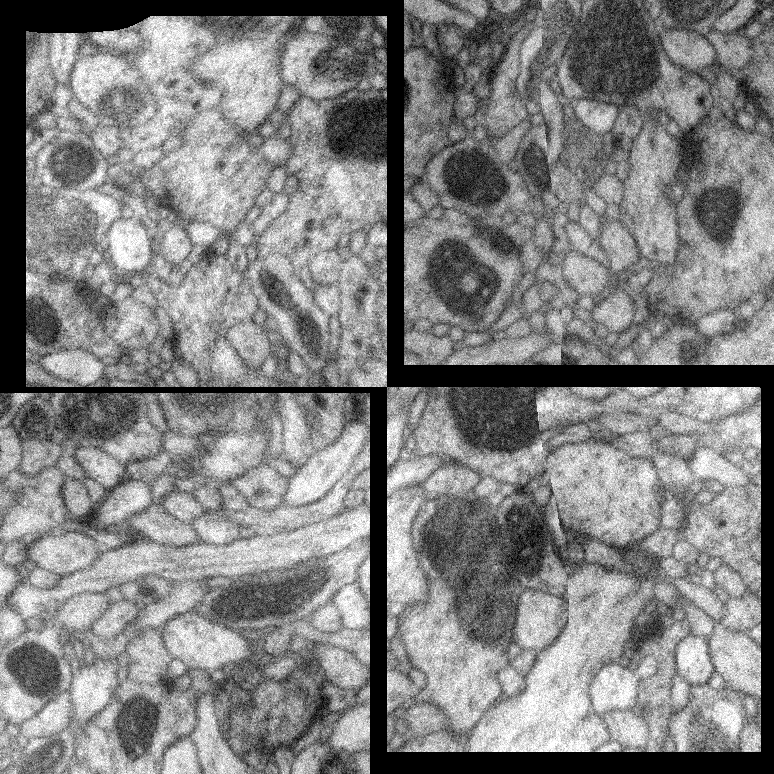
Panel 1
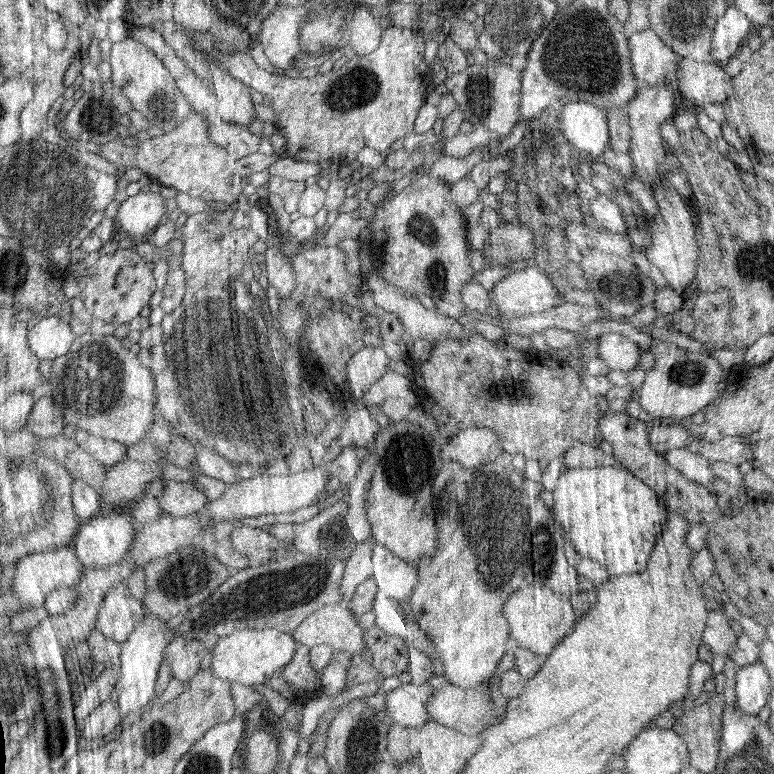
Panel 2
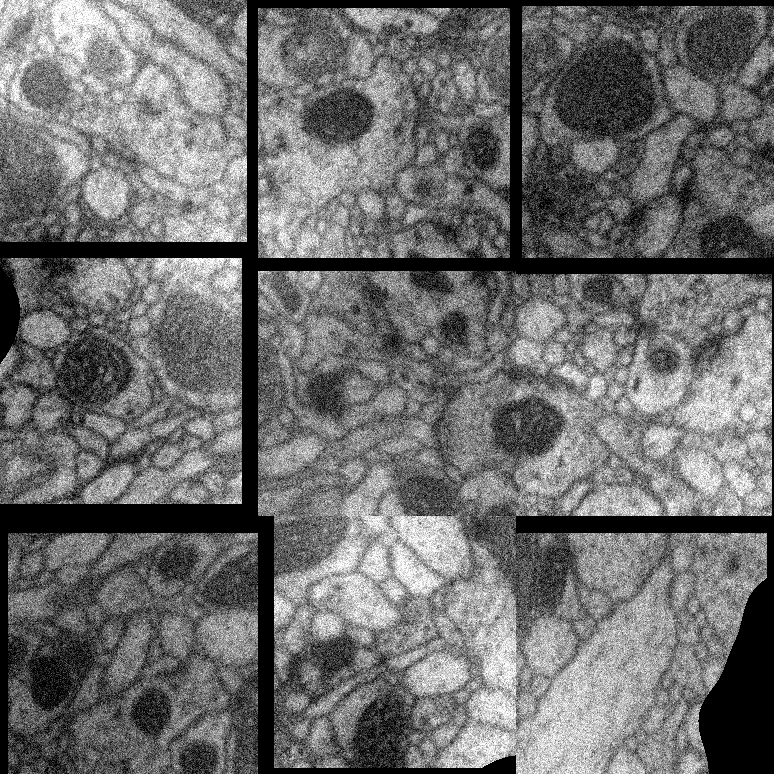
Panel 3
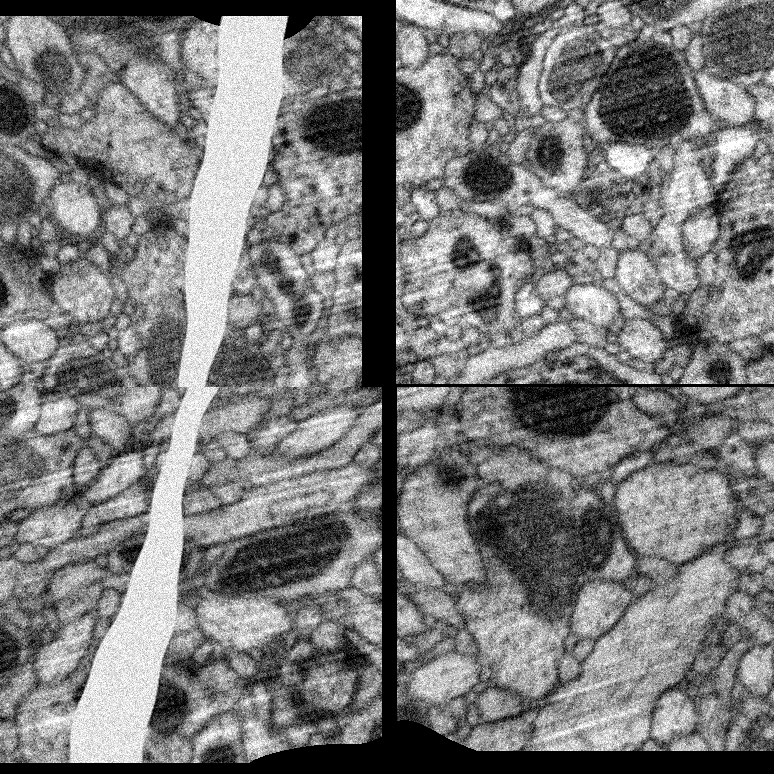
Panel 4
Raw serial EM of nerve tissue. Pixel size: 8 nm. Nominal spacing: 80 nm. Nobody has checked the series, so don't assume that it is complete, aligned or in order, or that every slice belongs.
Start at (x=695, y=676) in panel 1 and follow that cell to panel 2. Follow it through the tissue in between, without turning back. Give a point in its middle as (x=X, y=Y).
(x=752, y=689)

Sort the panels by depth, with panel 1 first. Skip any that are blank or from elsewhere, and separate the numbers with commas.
1, 4, 3, 2

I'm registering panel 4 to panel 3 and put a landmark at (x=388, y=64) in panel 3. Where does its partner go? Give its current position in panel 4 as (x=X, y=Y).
(x=447, y=63)

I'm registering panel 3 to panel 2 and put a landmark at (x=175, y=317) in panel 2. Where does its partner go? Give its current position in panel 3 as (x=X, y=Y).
(x=159, y=311)

